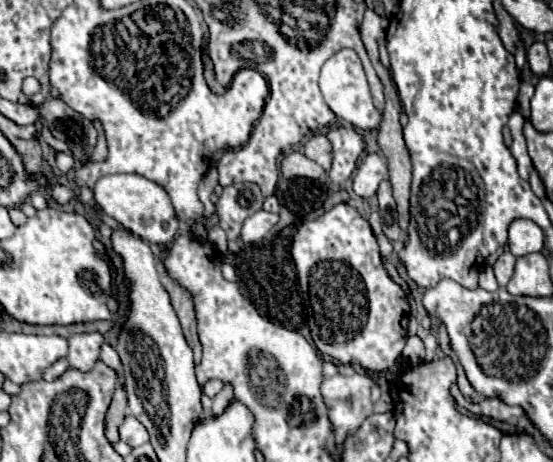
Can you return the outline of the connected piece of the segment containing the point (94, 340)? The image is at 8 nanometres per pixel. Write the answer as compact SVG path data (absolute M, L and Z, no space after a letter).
M80 333L68 339L68 363L80 371L90 371L100 359L100 345L104 343L100 333Z

